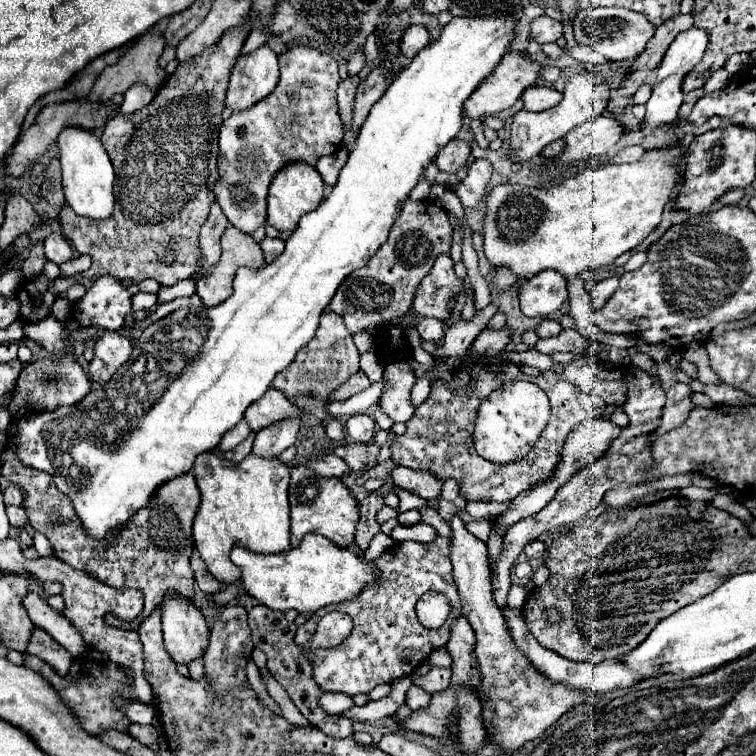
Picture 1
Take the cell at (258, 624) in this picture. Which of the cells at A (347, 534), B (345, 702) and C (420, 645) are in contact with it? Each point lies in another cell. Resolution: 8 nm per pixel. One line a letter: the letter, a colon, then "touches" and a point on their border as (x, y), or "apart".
A: apart
B: touches (321, 709)
C: touches (312, 674)

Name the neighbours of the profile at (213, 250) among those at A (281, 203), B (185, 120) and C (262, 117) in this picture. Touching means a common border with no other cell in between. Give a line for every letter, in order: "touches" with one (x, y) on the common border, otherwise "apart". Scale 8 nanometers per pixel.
A: apart
B: touches (198, 240)
C: touches (222, 212)

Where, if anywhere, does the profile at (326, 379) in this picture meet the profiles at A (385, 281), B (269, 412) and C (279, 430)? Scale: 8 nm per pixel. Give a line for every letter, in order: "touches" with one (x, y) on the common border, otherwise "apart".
A: touches (342, 319)
B: touches (283, 394)
C: apart

